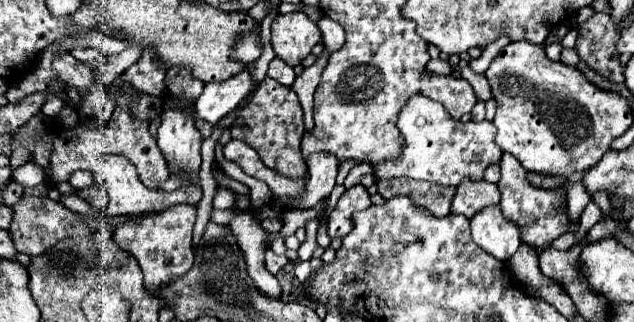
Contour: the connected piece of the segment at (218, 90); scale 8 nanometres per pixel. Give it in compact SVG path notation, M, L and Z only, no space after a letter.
M247 65L235 77L221 83L207 83L201 97L195 101L197 115L211 125L217 125L225 115L235 111L241 101L255 89L251 67Z

